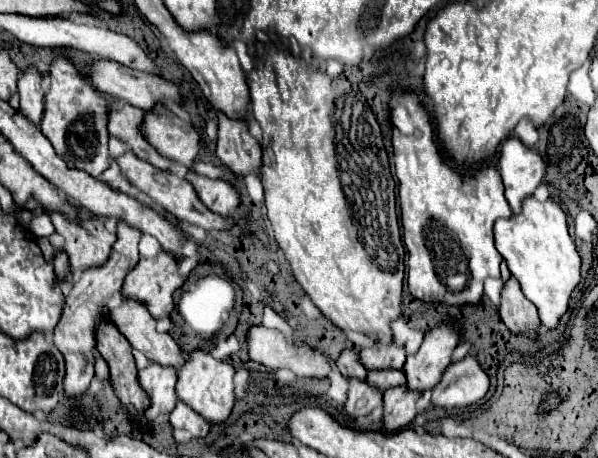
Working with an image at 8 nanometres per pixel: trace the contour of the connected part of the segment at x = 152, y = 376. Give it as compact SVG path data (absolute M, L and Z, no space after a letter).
M156 363L138 371L140 387L146 391L150 405L144 409L142 417L148 423L154 423L160 415L170 413L176 405L176 371L170 367L158 367Z

